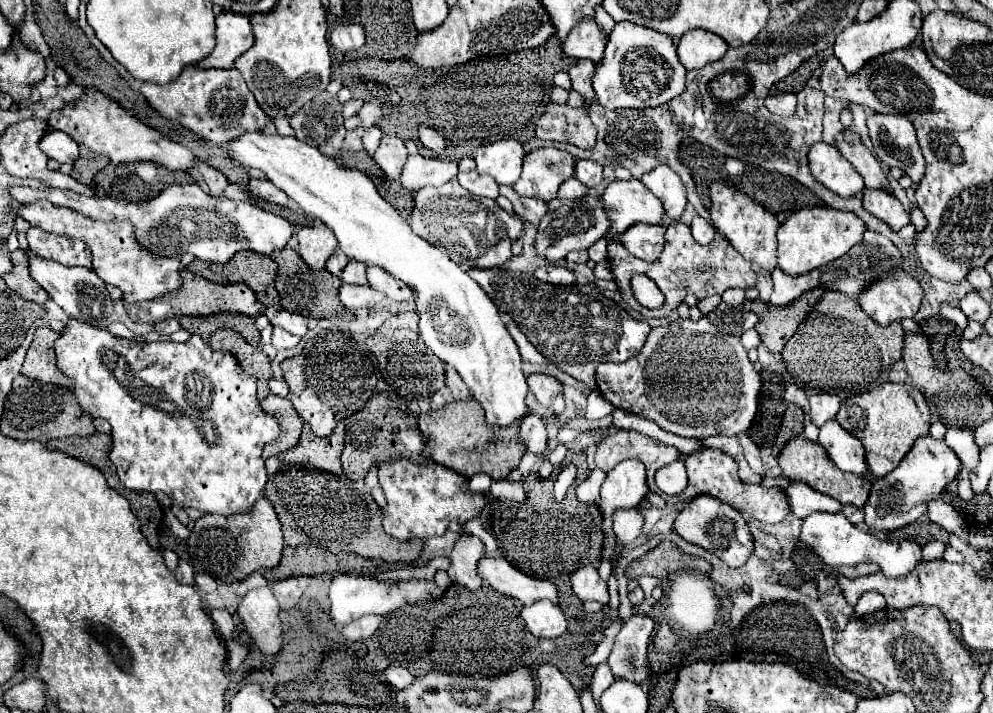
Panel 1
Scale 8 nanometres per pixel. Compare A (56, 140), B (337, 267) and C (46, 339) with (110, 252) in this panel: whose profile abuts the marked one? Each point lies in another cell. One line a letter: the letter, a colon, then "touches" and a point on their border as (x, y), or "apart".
A: apart
B: apart
C: apart

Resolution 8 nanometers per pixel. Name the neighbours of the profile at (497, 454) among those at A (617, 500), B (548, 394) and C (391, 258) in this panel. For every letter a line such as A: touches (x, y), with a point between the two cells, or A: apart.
A: apart
B: apart
C: touches (492, 425)

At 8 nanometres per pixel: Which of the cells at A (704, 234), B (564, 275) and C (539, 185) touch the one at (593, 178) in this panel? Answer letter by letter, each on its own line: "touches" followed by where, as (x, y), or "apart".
A: apart
B: apart
C: touches (574, 167)

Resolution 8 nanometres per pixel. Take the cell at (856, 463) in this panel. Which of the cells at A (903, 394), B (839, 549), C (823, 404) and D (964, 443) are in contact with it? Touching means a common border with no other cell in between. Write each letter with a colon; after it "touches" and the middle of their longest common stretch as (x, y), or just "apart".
A: touches (859, 440)
B: apart
C: touches (827, 421)
D: apart

